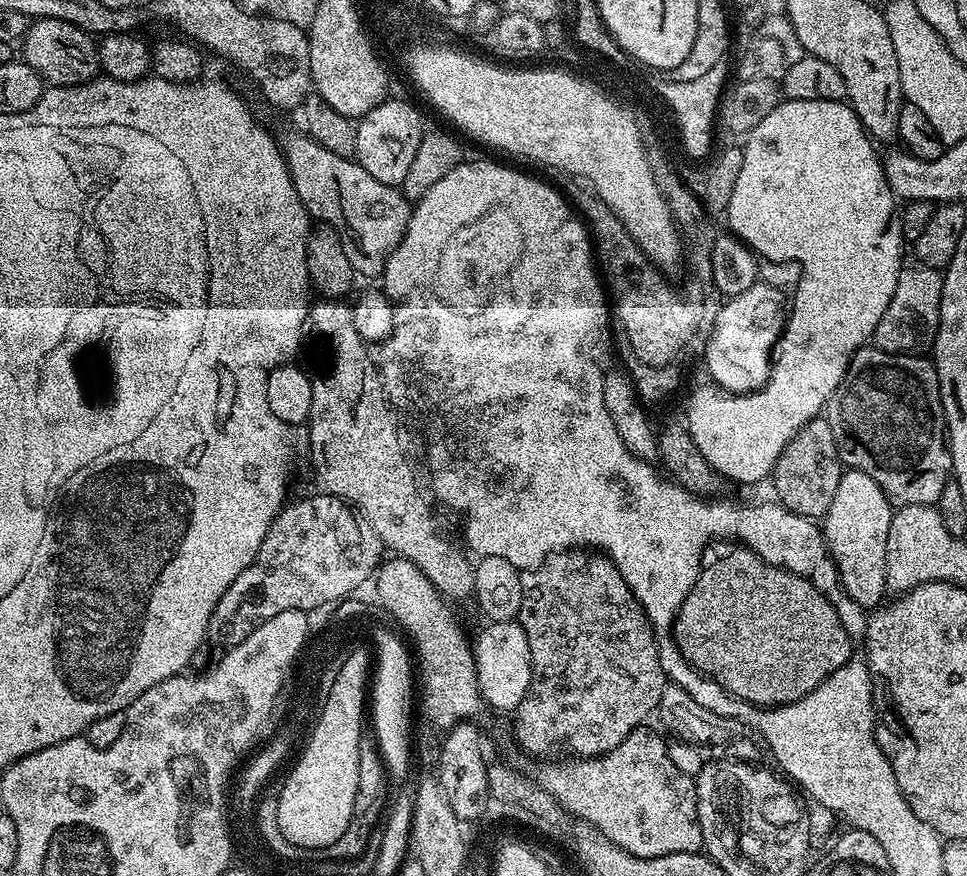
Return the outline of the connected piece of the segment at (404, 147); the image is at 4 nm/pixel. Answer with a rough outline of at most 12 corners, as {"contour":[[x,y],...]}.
{"contour":[[386,98],[359,117],[354,159],[400,186],[426,125]]}

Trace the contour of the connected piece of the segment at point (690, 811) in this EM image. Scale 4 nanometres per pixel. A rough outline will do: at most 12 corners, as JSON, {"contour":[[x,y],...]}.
{"contour":[[656,732],[535,783],[638,858],[699,852],[696,781]]}

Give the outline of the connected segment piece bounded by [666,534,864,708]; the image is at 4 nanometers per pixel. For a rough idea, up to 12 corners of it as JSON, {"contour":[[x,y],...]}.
{"contour":[[744,536],[700,546],[666,640],[758,708],[852,659],[849,629]]}

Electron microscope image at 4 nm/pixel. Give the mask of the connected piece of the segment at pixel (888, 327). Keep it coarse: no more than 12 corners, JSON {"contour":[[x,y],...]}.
{"contour":[[901,267],[875,347],[927,353],[940,325],[941,269]]}

